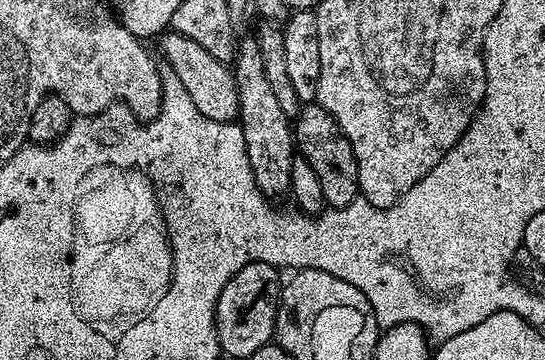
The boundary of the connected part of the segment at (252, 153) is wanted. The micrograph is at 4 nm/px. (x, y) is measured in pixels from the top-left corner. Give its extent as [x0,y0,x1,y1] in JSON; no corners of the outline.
[233,34,297,197]

